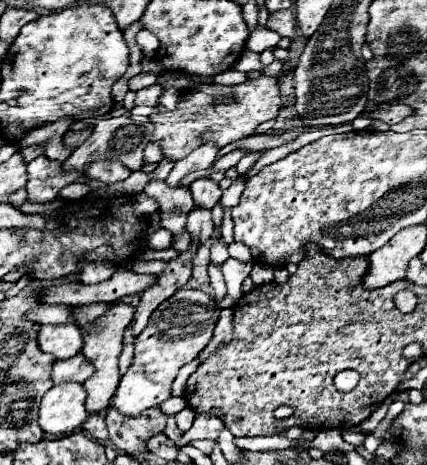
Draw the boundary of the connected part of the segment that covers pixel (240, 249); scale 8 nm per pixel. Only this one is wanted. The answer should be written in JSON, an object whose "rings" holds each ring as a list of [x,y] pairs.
{"rings":[[[239,242],[229,244],[229,256],[235,258],[235,260],[243,260],[243,262],[251,260],[251,252],[249,252],[249,248],[247,248],[245,244],[239,244]]]}

